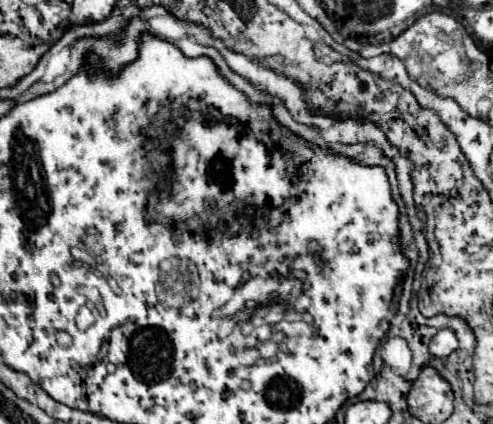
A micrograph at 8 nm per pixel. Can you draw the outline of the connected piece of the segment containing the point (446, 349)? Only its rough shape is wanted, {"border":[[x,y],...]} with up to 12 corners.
{"border":[[449,328],[429,342],[435,358],[447,358],[457,350],[457,338]]}

